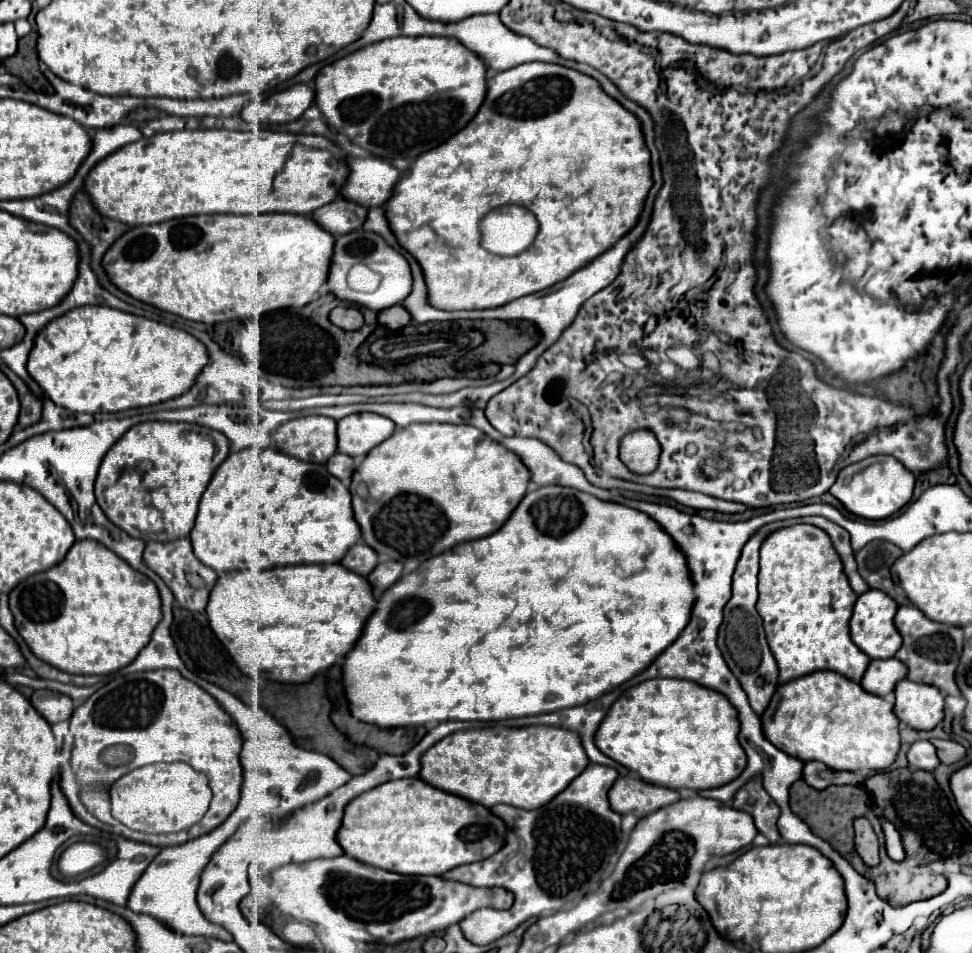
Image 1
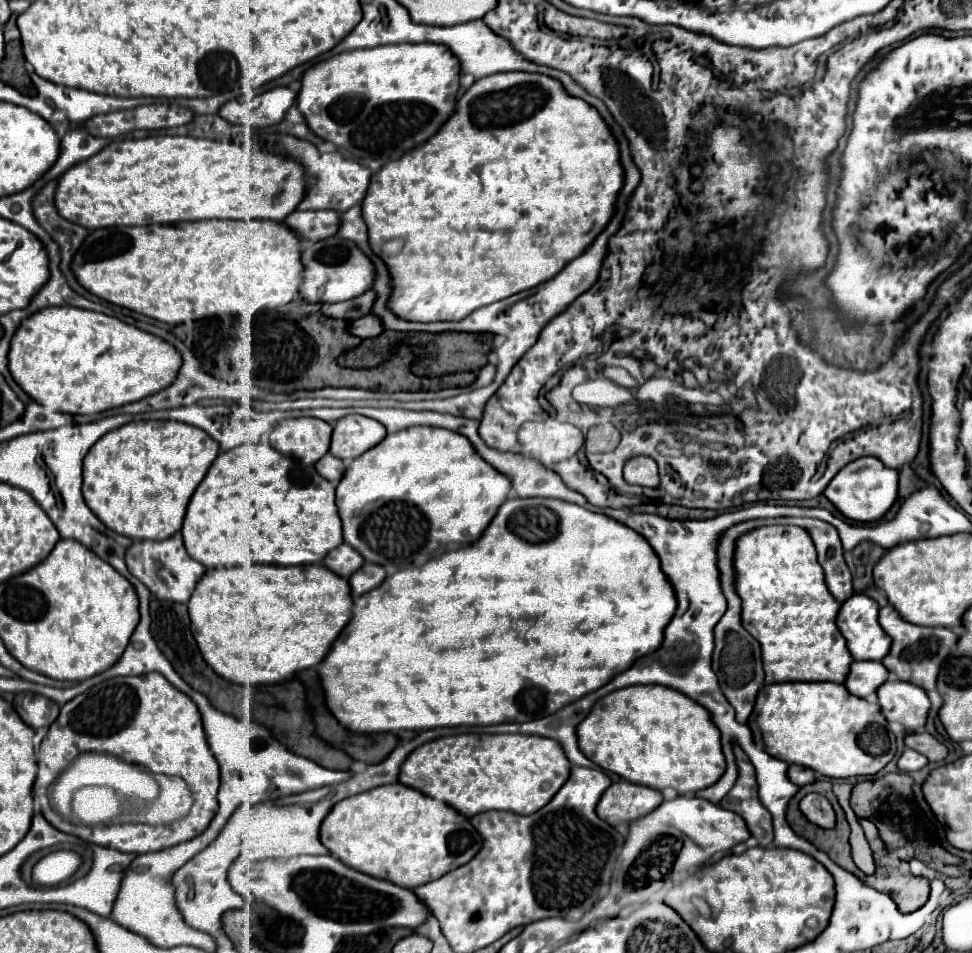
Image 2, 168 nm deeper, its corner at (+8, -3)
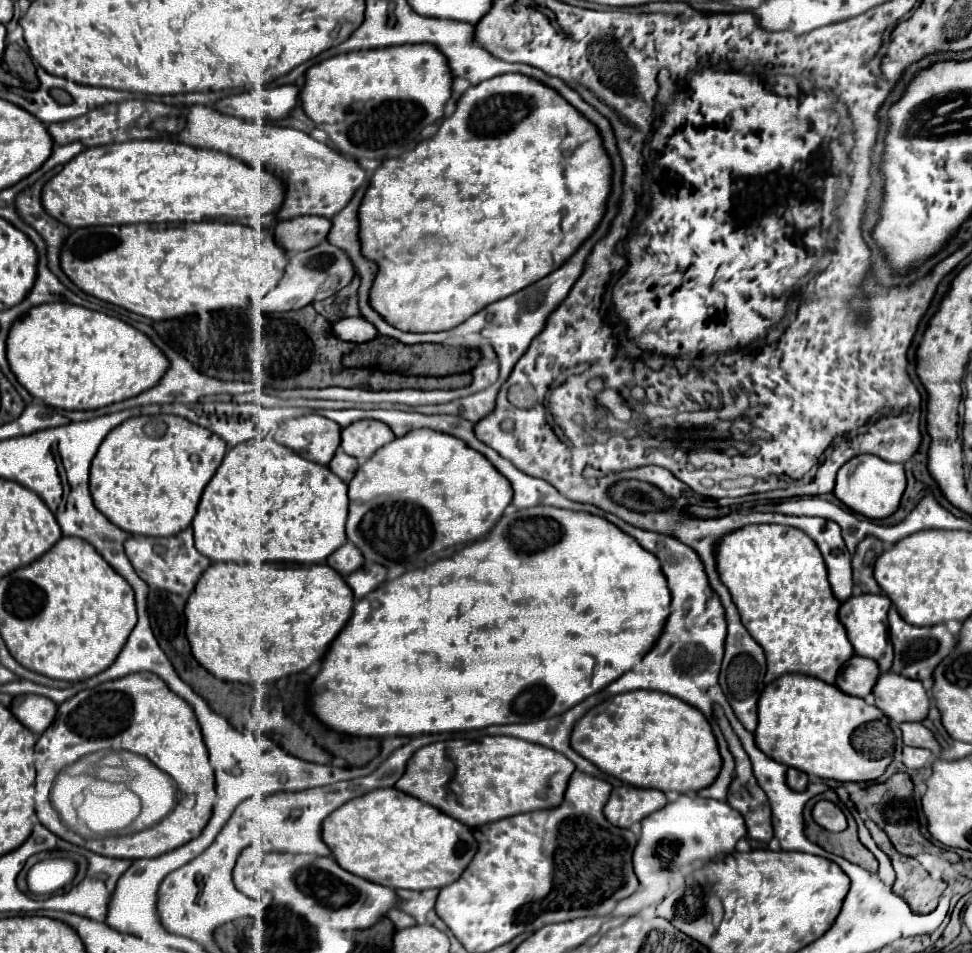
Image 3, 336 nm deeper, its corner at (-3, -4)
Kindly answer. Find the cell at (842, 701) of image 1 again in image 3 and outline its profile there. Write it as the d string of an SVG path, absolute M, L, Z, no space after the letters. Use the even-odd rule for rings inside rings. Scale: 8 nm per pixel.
M788 673L764 687L758 699L758 727L754 731L756 747L770 759L784 763L788 767L812 773L822 779L836 781L874 781L878 779L890 761L894 759L894 731L890 729L890 719L874 705L868 705L860 697L846 695L838 691L836 685L824 683L820 679Z

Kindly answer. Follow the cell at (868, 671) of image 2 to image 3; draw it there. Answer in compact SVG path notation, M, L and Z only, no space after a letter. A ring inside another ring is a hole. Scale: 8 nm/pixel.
M852 655L848 659L848 663L842 667L842 671L836 677L836 687L840 687L840 691L848 693L848 695L856 695L856 697L866 697L876 679L878 679L878 667L876 661L868 659L868 657L860 657L860 655Z

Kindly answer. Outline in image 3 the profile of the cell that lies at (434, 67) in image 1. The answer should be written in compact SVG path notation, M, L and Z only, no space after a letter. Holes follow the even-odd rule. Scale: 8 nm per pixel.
M396 45L368 51L350 51L334 55L306 71L306 81L300 91L304 113L322 129L340 153L354 159L384 159L390 143L406 143L414 147L420 131L436 123L444 115L444 105L452 93L452 73L444 63L444 55L432 45Z

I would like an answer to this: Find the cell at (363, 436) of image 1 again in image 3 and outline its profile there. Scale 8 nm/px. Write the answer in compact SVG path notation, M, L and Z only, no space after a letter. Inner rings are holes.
M364 419L342 429L342 449L348 455L364 461L370 459L380 447L390 443L394 437L396 435L386 423Z

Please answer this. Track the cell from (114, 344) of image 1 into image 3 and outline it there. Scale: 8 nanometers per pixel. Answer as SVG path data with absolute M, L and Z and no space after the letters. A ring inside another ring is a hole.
M44 303L44 305L38 305L38 307L32 307L22 319L16 319L8 331L8 339L6 339L6 359L10 363L10 369L12 373L16 375L18 383L36 399L48 403L50 407L58 407L58 409L98 409L98 407L104 407L104 405L110 405L110 403L116 403L116 401L122 401L122 399L128 399L132 395L138 395L140 391L148 389L148 387L154 387L156 385L156 379L160 379L160 375L164 373L164 367L168 367L168 359L162 355L162 351L140 331L136 331L134 327L130 327L128 323L116 319L116 317L110 317L110 315L104 315L104 313L98 313L98 311L90 311L86 307L80 307L80 305L72 305L72 303Z

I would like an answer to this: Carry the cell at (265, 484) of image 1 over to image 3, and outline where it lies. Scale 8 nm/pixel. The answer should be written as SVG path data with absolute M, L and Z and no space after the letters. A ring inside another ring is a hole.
M252 439L252 441L244 441L232 449L226 451L222 465L216 469L214 477L210 479L210 483L206 485L200 505L198 505L198 513L192 521L192 529L194 529L194 543L196 549L202 551L202 555L206 555L210 561L234 561L234 563L264 563L264 561L294 561L294 563L324 563L326 557L336 551L336 547L346 543L346 515L348 515L348 485L344 481L340 481L340 477L336 477L326 465L318 465L312 463L304 457L300 457L298 453L294 453L290 447L284 447L280 443L276 443L274 439Z

